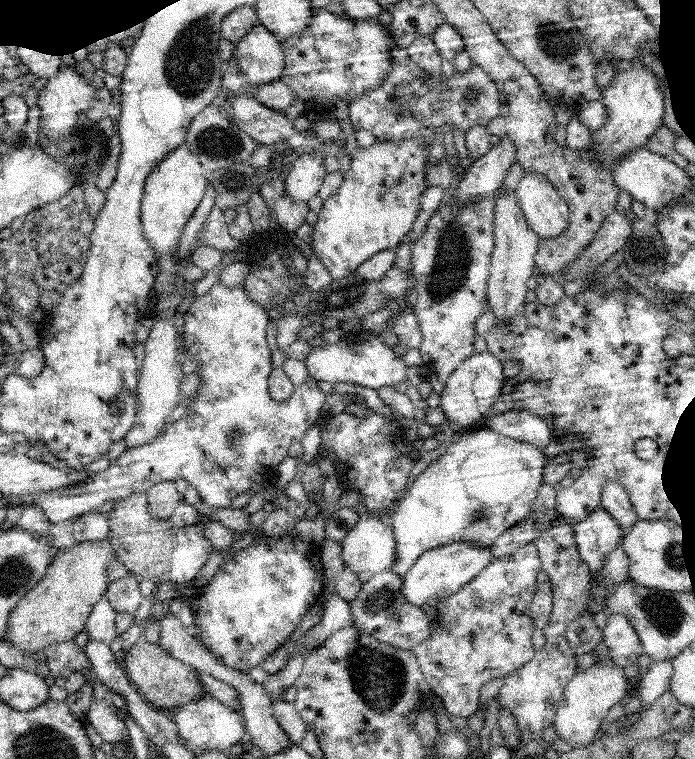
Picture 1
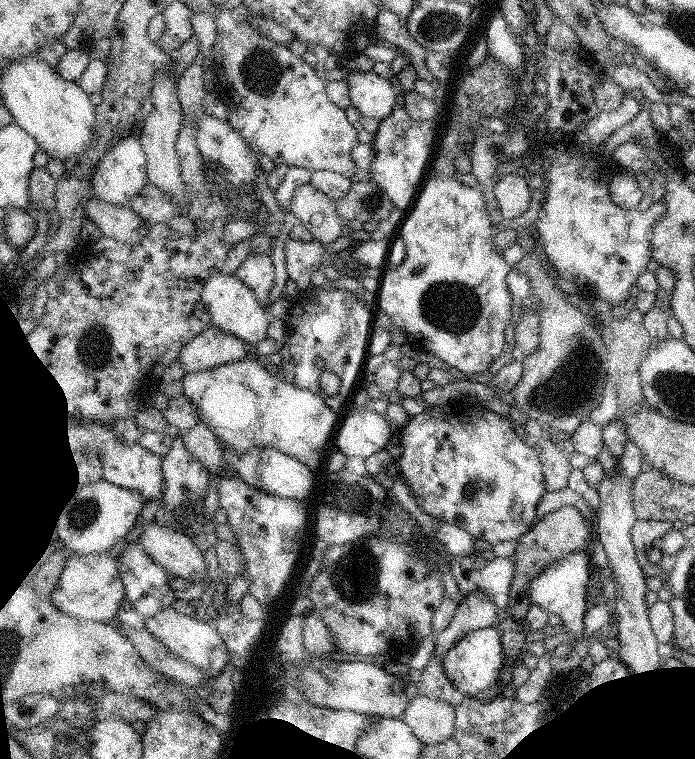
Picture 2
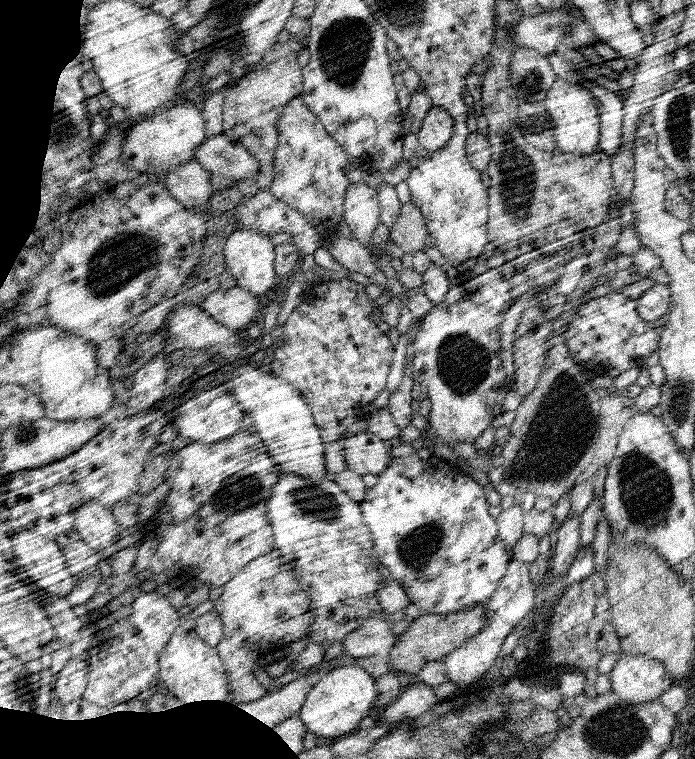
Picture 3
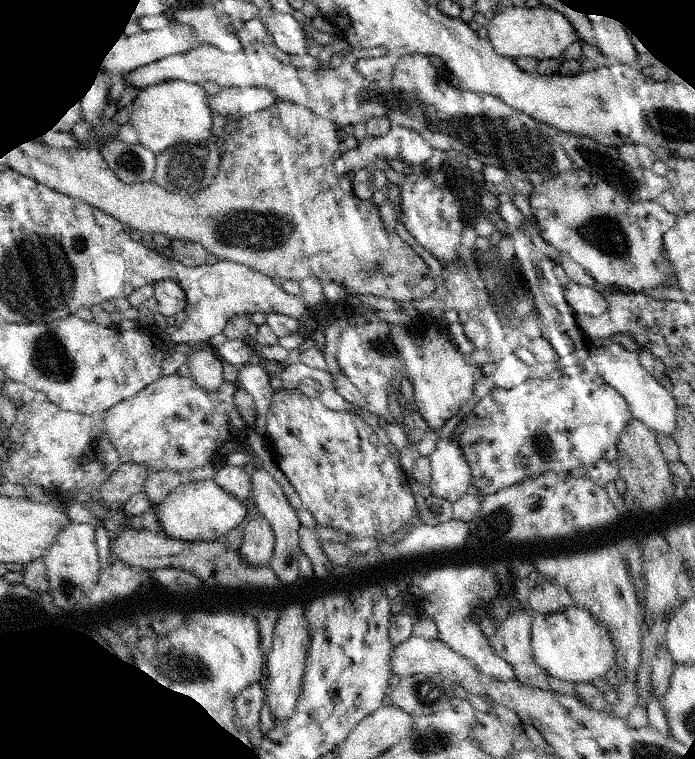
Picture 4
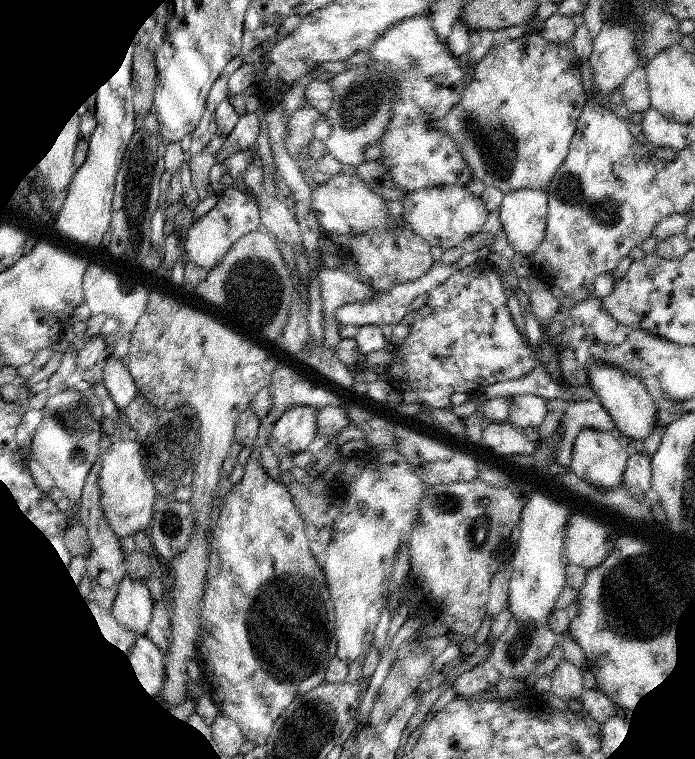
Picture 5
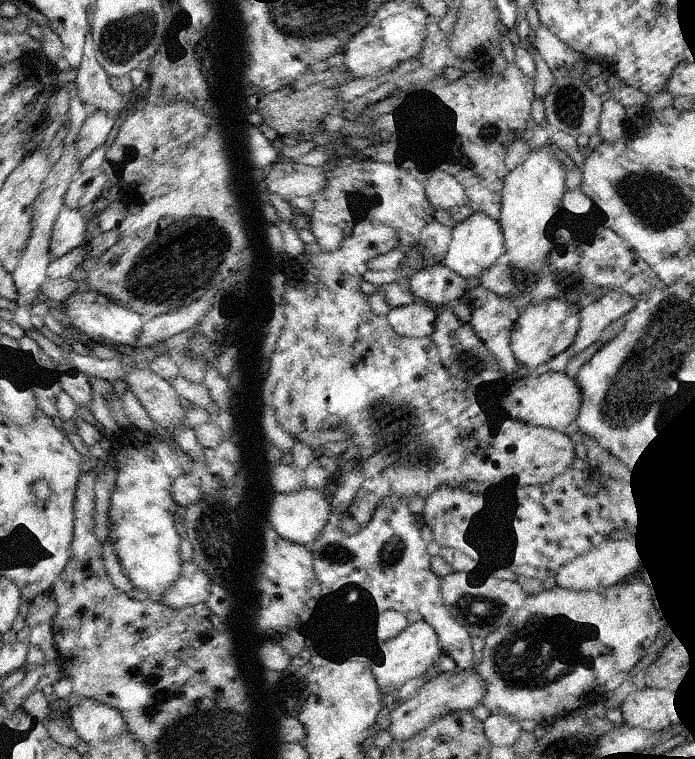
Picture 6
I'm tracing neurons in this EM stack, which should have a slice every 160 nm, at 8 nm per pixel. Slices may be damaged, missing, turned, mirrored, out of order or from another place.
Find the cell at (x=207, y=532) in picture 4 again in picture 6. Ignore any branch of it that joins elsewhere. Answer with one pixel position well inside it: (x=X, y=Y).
(x=474, y=244)

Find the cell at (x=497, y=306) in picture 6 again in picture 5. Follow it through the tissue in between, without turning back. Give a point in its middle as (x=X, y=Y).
(x=578, y=413)

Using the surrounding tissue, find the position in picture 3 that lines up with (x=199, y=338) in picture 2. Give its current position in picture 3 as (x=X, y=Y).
(x=208, y=293)

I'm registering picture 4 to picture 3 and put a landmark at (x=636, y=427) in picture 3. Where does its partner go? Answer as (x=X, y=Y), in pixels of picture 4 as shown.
(x=544, y=220)

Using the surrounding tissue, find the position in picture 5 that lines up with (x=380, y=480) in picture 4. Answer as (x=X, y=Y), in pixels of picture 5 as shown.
(x=475, y=300)

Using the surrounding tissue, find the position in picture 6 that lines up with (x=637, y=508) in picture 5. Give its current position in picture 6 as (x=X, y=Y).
(x=599, y=328)

